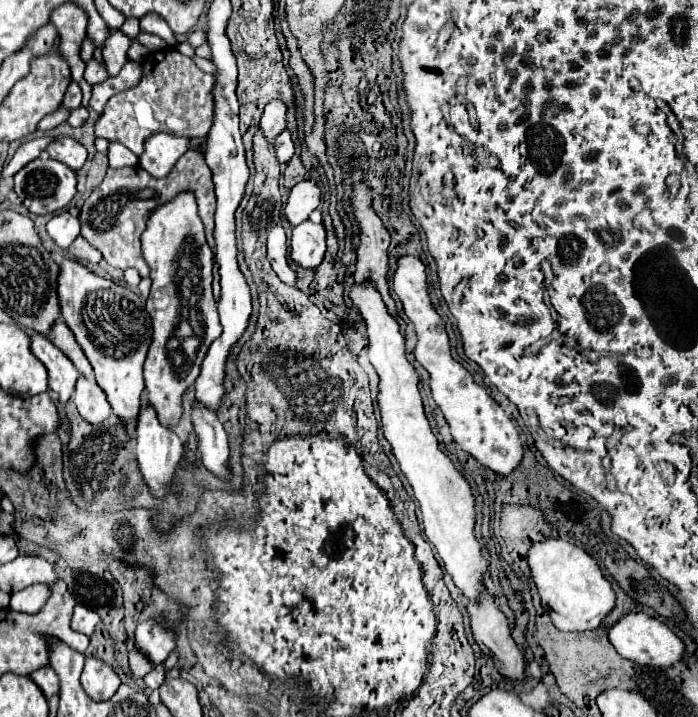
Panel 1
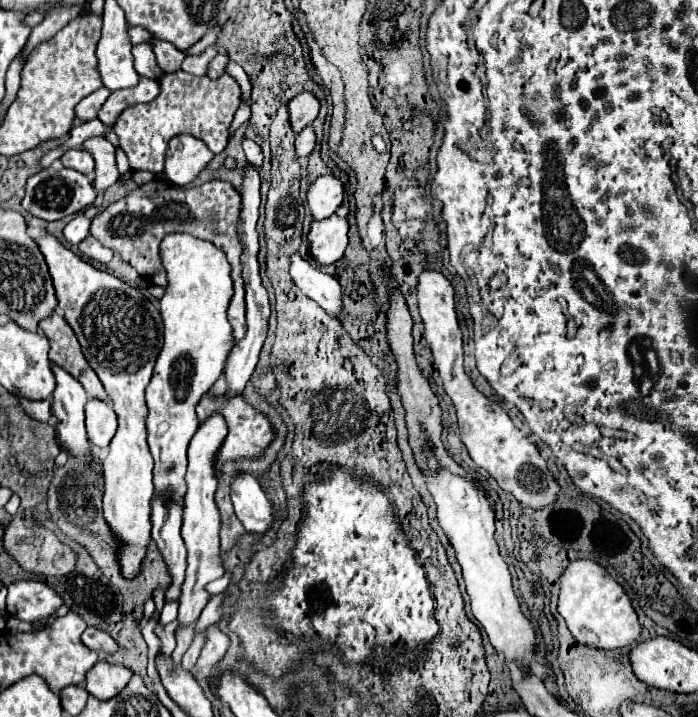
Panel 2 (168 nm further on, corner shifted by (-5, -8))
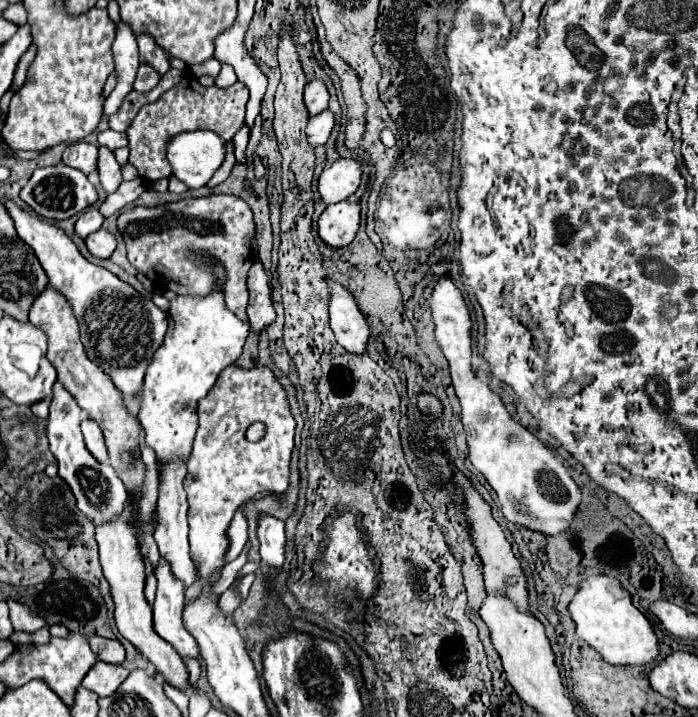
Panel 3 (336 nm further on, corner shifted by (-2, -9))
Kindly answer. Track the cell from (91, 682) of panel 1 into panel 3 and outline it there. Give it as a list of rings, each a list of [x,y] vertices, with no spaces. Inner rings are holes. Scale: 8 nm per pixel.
[[[99,660],[85,676],[83,686],[93,690],[99,696],[109,696],[125,682],[127,676],[129,676],[129,670],[125,666],[121,666],[121,664],[115,666],[115,664],[107,664],[107,662]]]

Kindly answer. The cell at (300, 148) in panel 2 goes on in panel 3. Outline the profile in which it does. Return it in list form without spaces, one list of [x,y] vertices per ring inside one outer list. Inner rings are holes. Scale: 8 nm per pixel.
[[[323,110],[321,114],[311,116],[309,124],[307,124],[309,144],[313,144],[313,146],[325,144],[329,140],[329,136],[331,136],[333,126],[335,126],[335,116],[333,116],[331,110]]]

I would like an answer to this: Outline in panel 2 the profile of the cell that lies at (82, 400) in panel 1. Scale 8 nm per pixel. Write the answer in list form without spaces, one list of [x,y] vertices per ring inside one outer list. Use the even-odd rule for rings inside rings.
[[[88,399],[86,403],[86,433],[92,445],[108,447],[116,433],[116,413],[108,401]]]

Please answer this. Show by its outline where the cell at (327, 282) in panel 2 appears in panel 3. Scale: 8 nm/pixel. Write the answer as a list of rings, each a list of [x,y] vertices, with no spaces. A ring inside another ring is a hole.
[[[329,280],[329,288],[331,288],[329,316],[337,342],[353,354],[367,354],[371,332],[365,314],[359,310],[355,298],[341,284]]]

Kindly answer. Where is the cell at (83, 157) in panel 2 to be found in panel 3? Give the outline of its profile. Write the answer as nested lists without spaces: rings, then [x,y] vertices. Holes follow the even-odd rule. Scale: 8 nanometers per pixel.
[[[75,142],[75,144],[67,146],[63,152],[63,164],[77,168],[85,174],[97,170],[97,158],[99,158],[97,146],[87,144],[87,142]]]

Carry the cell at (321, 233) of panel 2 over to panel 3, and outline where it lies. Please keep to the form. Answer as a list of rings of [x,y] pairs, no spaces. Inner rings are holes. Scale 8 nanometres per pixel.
[[[337,202],[325,208],[319,218],[319,236],[325,244],[341,248],[353,242],[361,222],[361,206],[357,202]]]

